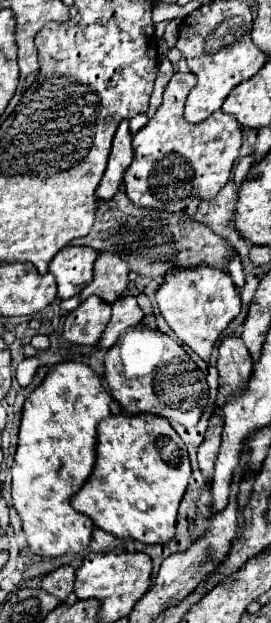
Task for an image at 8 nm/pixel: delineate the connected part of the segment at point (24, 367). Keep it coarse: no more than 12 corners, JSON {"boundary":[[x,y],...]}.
{"boundary":[[37,357],[17,365],[16,379],[23,387],[31,383],[37,369]]}

